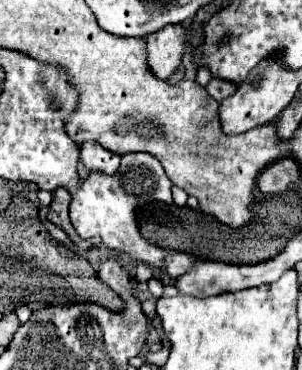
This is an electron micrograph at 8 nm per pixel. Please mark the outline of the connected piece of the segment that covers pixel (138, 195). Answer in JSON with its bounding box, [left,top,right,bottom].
[70,152,172,268]

